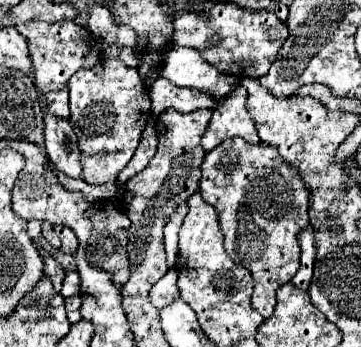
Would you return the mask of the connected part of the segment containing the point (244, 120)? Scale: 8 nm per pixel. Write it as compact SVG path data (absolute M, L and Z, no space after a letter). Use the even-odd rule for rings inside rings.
M237 87L233 97L229 97L225 105L219 105L213 111L201 145L203 149L215 149L225 139L239 135L249 143L261 143L261 139L257 137L255 123L247 111L247 91L243 87Z

